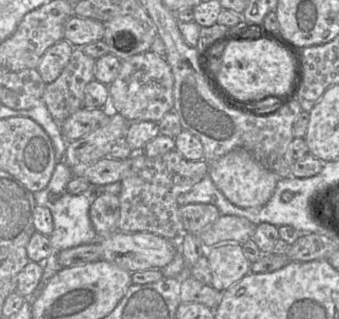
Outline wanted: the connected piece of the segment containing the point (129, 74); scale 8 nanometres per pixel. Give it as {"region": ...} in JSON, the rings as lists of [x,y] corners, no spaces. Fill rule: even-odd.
{"region":[[[150,50],[121,60],[118,75],[108,85],[108,90],[109,108],[107,110],[121,114],[128,122],[159,122],[167,112],[173,110],[173,76],[171,68],[164,57],[160,57]]]}

